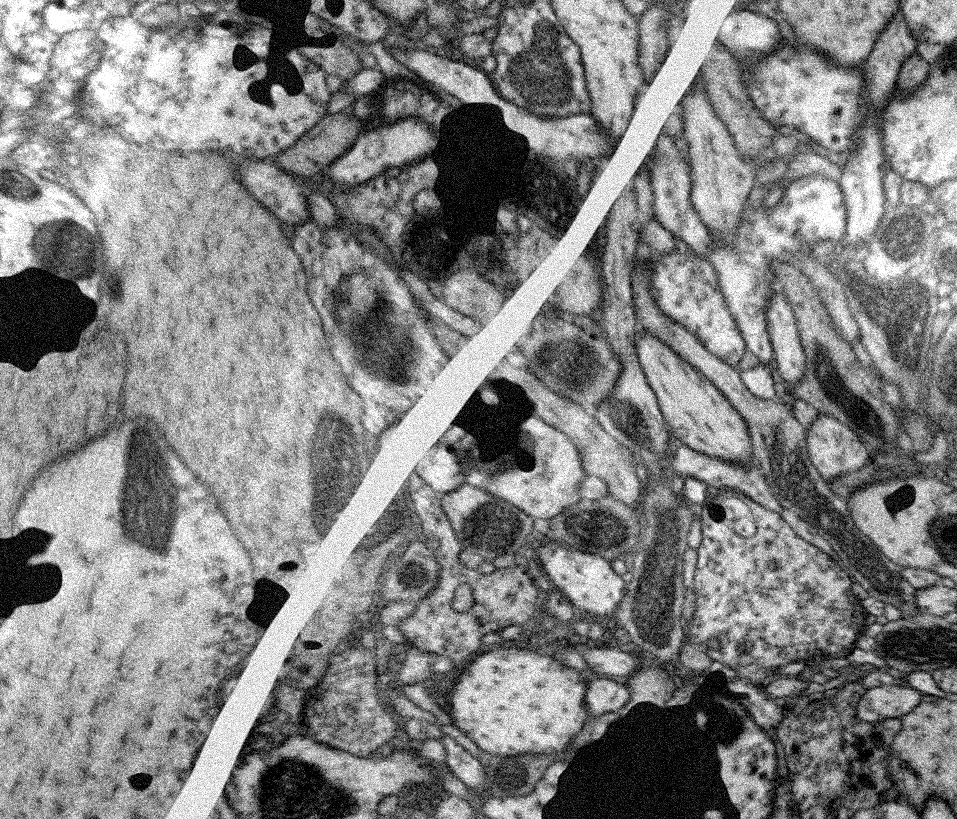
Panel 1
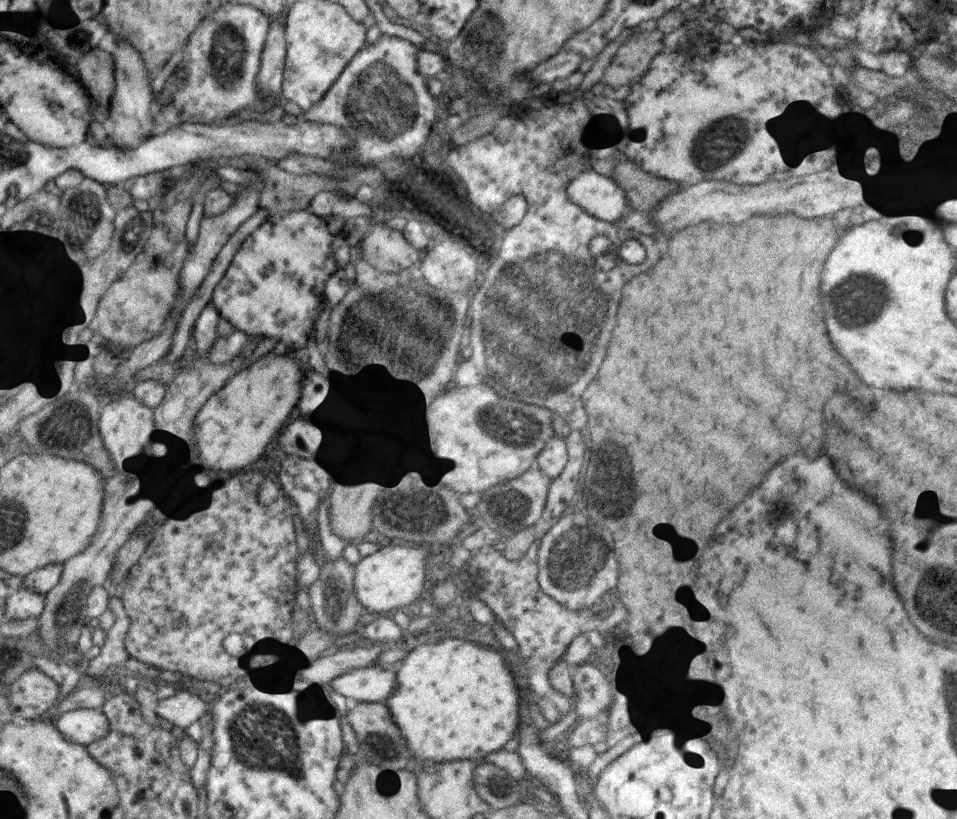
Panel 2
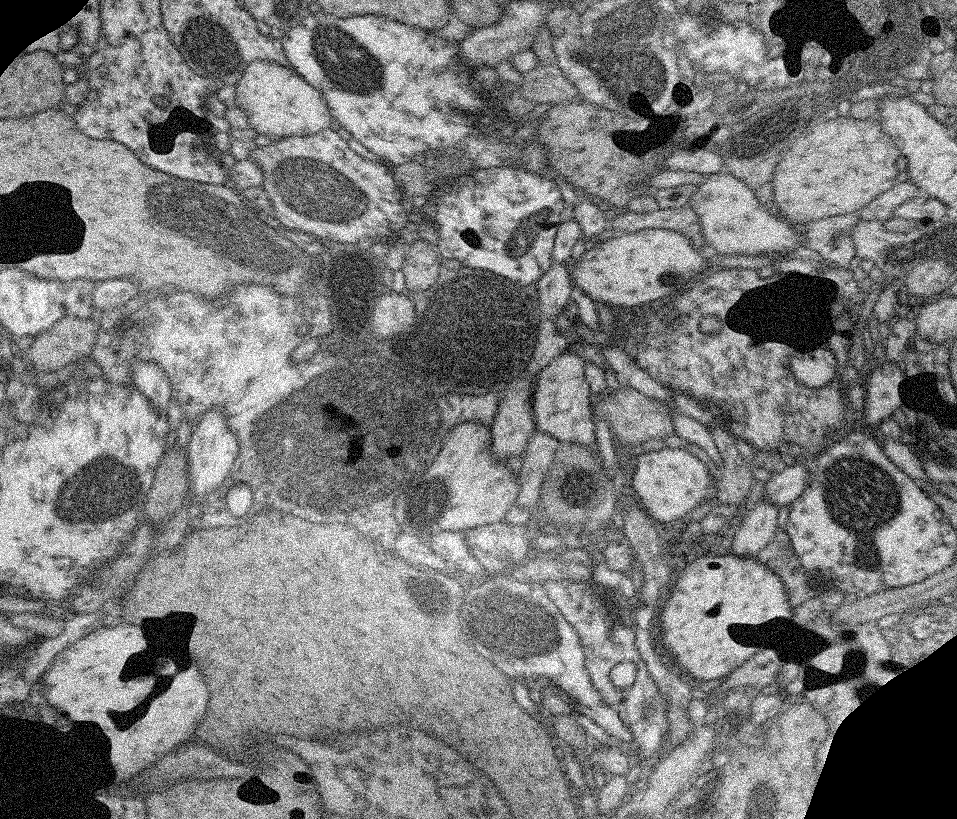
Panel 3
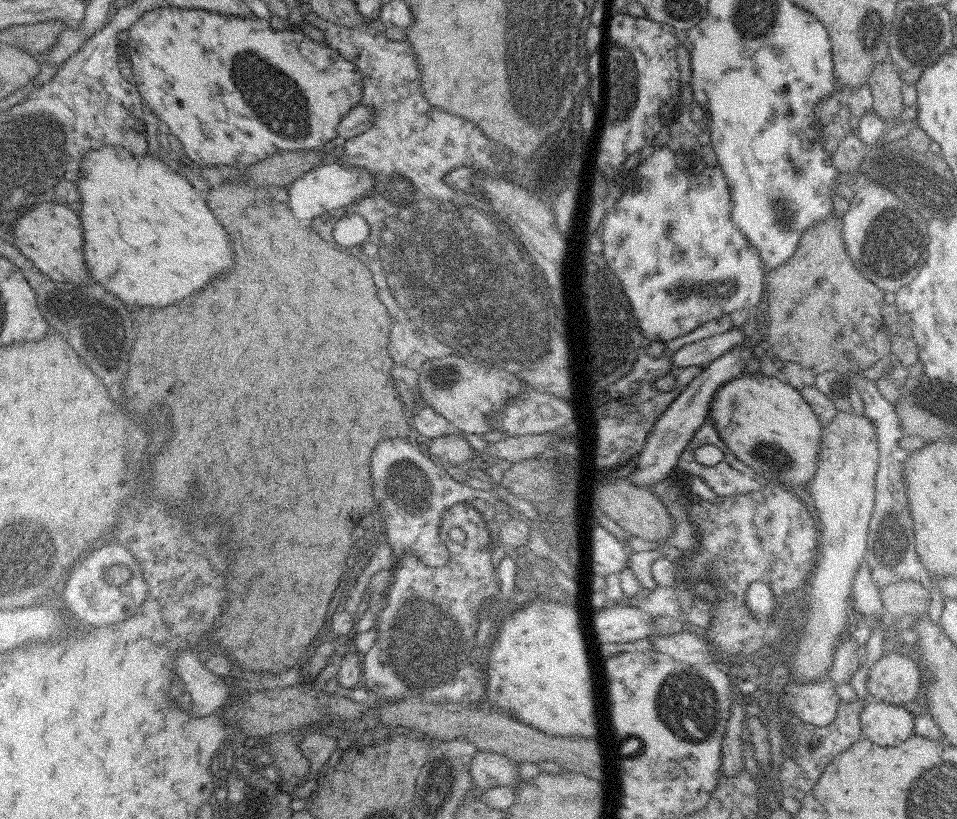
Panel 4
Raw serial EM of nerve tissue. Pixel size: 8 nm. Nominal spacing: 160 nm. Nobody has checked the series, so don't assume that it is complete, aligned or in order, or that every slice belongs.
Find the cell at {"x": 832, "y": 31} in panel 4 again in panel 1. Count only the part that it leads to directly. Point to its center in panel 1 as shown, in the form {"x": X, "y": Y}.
{"x": 837, "y": 10}

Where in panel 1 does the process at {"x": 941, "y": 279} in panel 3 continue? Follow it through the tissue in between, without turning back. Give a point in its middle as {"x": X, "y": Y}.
{"x": 955, "y": 681}

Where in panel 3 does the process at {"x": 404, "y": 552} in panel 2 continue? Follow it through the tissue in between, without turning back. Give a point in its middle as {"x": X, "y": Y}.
{"x": 665, "y": 487}

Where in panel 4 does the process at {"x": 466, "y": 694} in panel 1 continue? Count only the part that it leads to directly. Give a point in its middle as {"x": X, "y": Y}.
{"x": 558, "y": 669}

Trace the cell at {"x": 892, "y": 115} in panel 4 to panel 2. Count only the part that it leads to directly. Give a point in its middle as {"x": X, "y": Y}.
{"x": 96, "y": 67}

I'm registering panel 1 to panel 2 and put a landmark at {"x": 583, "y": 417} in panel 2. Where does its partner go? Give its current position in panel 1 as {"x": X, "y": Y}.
{"x": 353, "y": 422}

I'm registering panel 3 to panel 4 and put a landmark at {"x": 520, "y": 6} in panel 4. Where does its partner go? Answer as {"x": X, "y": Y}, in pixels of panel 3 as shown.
{"x": 188, "y": 223}

